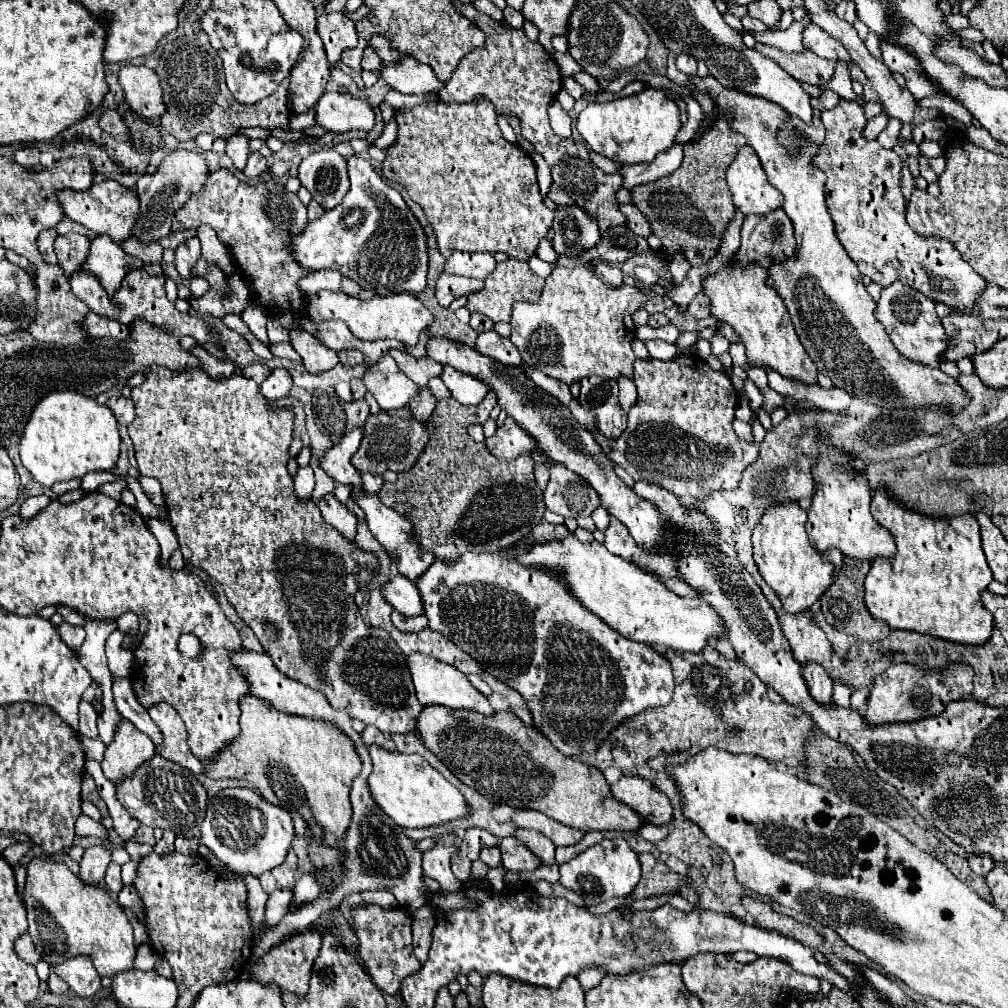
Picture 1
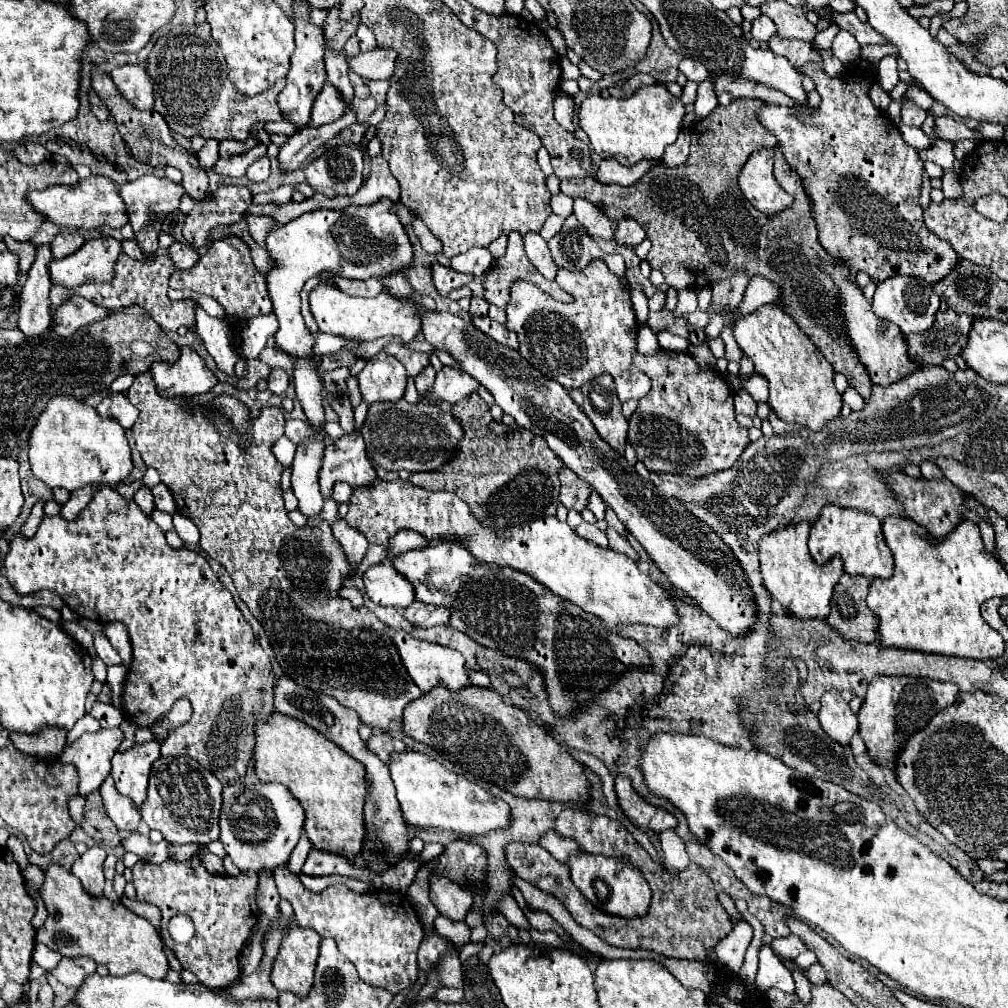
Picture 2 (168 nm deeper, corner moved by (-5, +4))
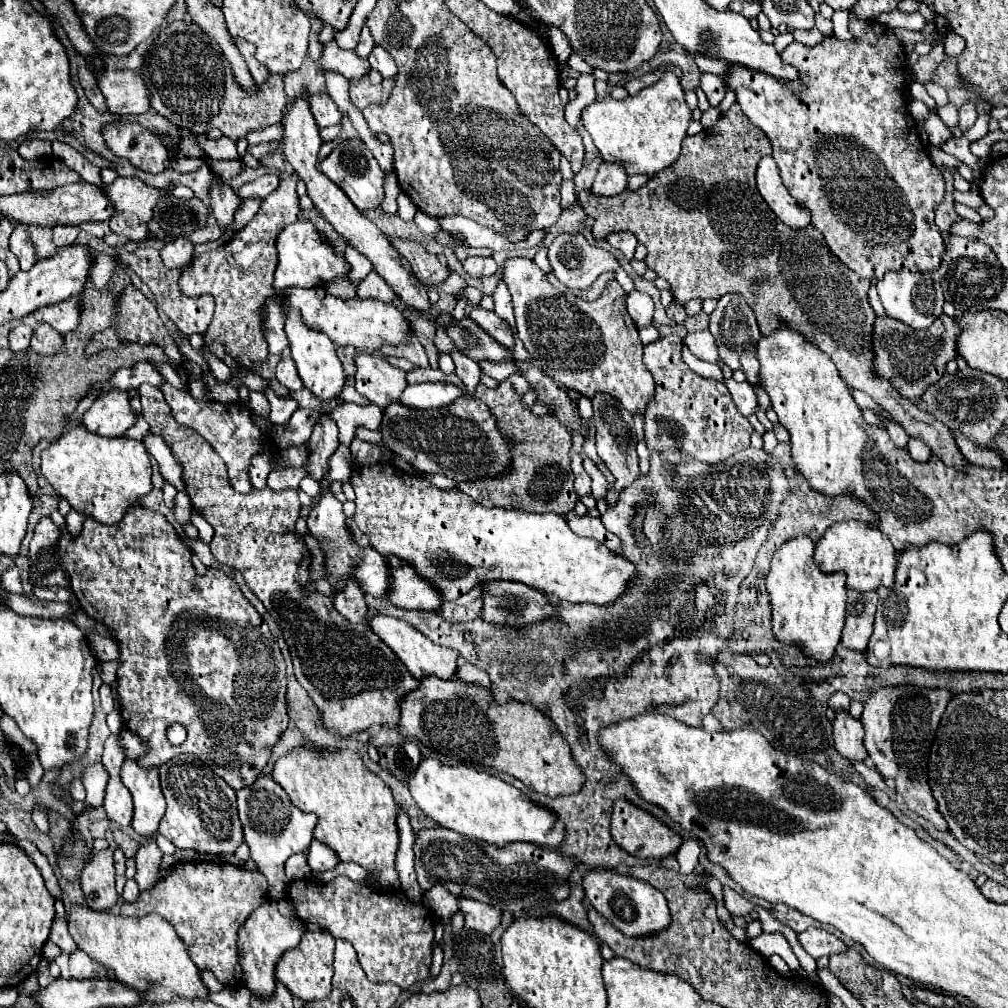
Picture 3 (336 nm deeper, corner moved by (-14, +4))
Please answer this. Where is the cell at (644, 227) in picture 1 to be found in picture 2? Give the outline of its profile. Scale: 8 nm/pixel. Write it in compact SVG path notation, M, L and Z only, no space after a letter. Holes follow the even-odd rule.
M623 219L623 221L617 225L615 233L613 233L613 241L615 241L617 245L631 247L631 249L637 247L643 239L645 239L643 227L641 227L637 221L633 221L633 219Z

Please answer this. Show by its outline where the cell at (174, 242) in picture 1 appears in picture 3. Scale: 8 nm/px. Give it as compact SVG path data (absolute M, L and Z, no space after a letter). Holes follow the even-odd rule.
M370 273L356 289L356 295L360 299L368 299L368 297L376 297L380 301L392 301L394 295L390 293L390 287L378 277L378 273Z

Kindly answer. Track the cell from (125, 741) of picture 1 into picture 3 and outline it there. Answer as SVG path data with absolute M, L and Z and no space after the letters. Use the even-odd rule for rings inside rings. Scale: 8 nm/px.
M126 759L120 777L134 797L132 827L136 829L136 833L148 837L158 829L158 823L166 811L166 801L160 791L158 767L142 769L138 761Z

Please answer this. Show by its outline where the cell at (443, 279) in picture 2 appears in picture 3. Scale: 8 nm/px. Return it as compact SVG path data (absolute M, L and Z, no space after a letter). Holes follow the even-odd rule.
M390 239L390 241L398 249L398 253L404 259L408 259L408 263L412 265L414 275L424 285L440 285L440 283L444 283L450 277L452 269L442 265L436 255L426 253L418 243L408 241L408 239Z

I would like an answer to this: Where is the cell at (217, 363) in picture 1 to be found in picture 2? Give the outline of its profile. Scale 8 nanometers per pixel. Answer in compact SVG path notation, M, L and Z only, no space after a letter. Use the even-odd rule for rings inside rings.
M181 347L181 357L177 363L173 365L167 365L163 361L157 361L149 367L149 373L153 373L153 379L155 379L155 385L157 385L157 391L165 397L191 397L191 395L197 395L197 393L205 393L209 391L217 379L215 375L207 369L205 361L189 347Z

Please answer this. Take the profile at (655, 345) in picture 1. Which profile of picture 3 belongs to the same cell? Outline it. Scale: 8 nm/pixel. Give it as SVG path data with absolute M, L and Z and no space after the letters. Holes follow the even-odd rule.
M560 233L552 241L552 245L548 249L548 259L550 259L550 265L552 265L552 273L558 277L560 283L564 283L570 289L588 289L596 281L598 275L602 275L606 271L612 271L612 273L616 273L616 277L620 279L620 285L628 293L634 291L634 281L628 277L628 273L624 271L624 267L620 265L620 261L610 251L590 245L582 233L576 233L576 235Z

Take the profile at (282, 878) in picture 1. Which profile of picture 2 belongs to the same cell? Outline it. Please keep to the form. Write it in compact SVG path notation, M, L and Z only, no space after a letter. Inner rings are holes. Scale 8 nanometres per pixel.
M285 865L275 869L273 879L281 899L287 899L293 905L297 925L315 929L321 937L333 937L341 955L357 967L357 973L365 983L383 987L395 995L417 981L417 949L425 933L407 895L381 889L353 893L347 885L335 883L324 889L319 899L319 895L305 889L299 877Z

